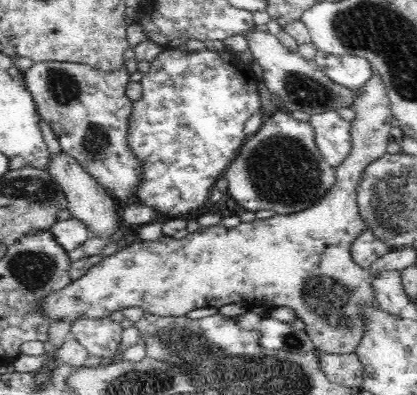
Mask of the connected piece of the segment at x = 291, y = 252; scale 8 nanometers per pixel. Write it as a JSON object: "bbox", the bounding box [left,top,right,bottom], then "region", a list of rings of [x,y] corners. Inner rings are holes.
{"bbox":[36,73,393,358],"region":[[[374,73],[359,91],[353,107],[356,117],[350,121],[351,153],[335,168],[336,181],[333,187],[311,207],[293,214],[276,214],[267,219],[241,222],[233,229],[226,229],[221,223],[213,227],[201,227],[178,240],[165,235],[153,241],[135,238],[115,254],[104,257],[62,291],[51,292],[49,296],[39,299],[36,304],[38,313],[51,322],[56,319],[74,322],[77,318],[101,319],[127,307],[141,307],[151,315],[175,318],[186,315],[192,309],[207,306],[219,309],[228,303],[237,303],[247,310],[263,306],[269,310],[273,307],[288,307],[297,318],[302,319],[304,330],[319,353],[336,358],[353,356],[365,331],[363,312],[359,309],[365,303],[377,307],[372,287],[373,276],[359,267],[350,254],[353,240],[366,229],[356,200],[357,185],[361,181],[363,169],[385,155],[393,127],[386,84],[377,74]]]}

